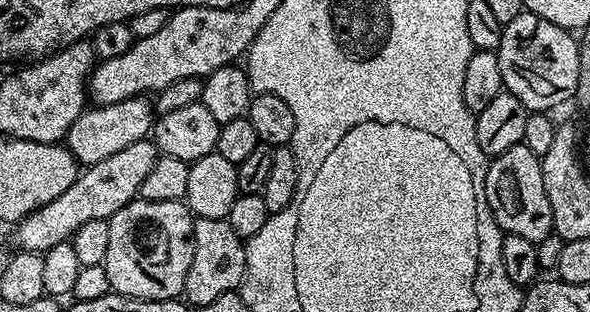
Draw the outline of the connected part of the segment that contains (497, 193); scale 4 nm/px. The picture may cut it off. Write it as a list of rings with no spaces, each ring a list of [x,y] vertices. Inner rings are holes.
[[[522,142],[512,145],[512,149],[504,149],[504,153],[489,160],[486,169],[486,200],[494,219],[506,235],[524,237],[538,244],[553,232],[552,203],[548,201],[548,192],[544,190],[542,160]]]

